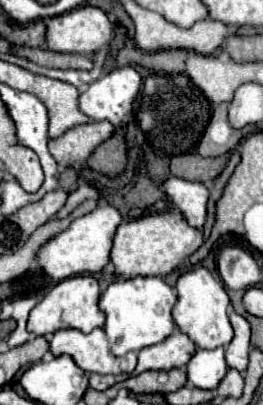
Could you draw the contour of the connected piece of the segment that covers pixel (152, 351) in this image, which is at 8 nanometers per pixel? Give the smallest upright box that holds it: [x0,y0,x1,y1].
[130,331,195,376]

